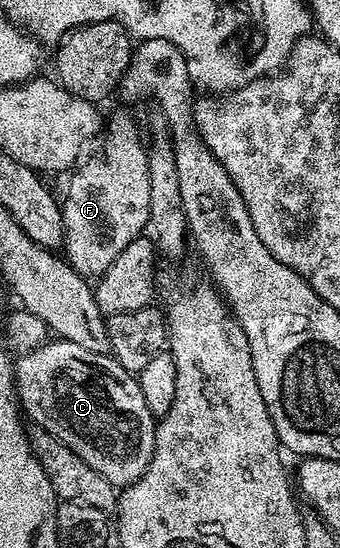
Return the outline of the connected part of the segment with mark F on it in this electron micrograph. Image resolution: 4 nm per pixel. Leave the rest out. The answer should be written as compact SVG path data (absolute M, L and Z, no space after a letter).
M117 113L110 121L108 118L100 145L101 150L90 161L82 160L72 170L65 201L63 197L60 202L65 236L63 257L86 279L100 277L131 239L146 232L151 207L149 150L132 115Z

